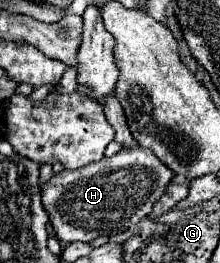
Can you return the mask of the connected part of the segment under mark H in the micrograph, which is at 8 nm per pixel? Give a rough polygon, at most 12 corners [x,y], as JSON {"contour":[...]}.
{"contour":[[148,148],[54,174],[62,242],[136,230],[174,172]]}

